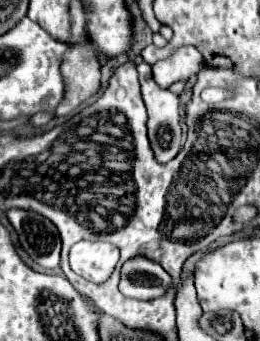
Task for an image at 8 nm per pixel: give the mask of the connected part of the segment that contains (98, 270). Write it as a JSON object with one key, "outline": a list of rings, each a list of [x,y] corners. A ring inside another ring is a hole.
{"outline":[[[79,241],[69,251],[71,269],[93,283],[103,283],[119,261],[119,249],[101,241]]]}

